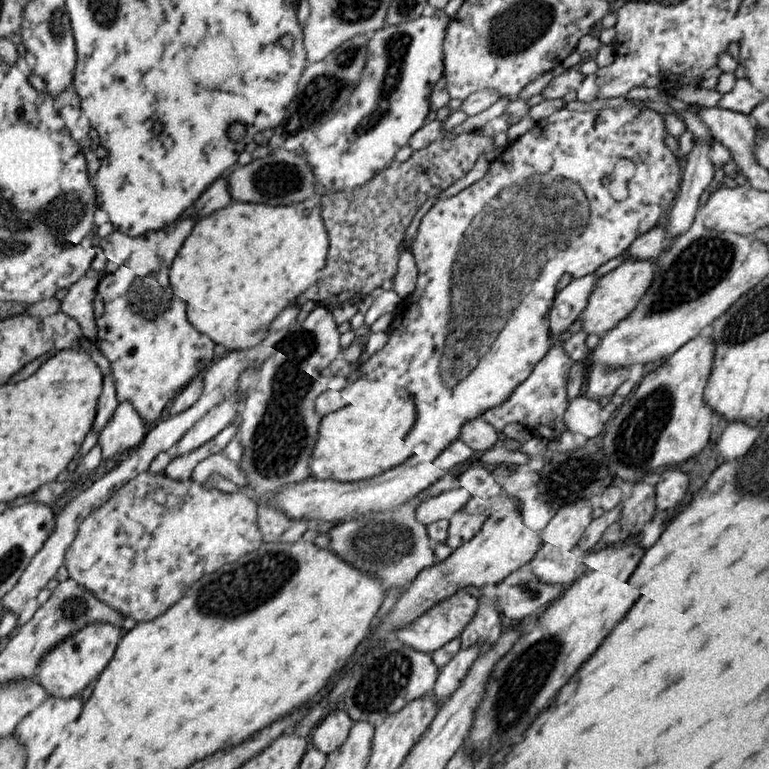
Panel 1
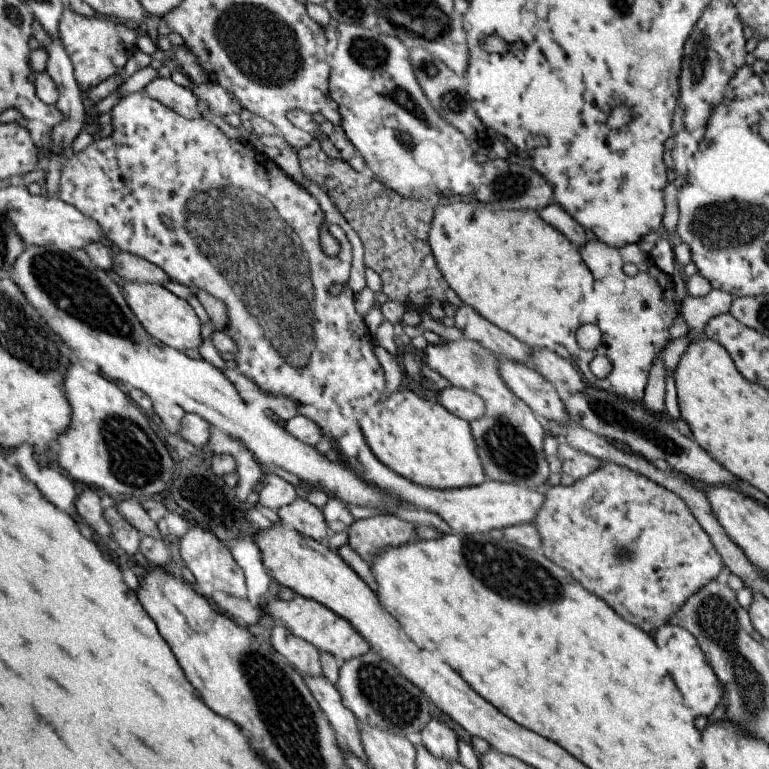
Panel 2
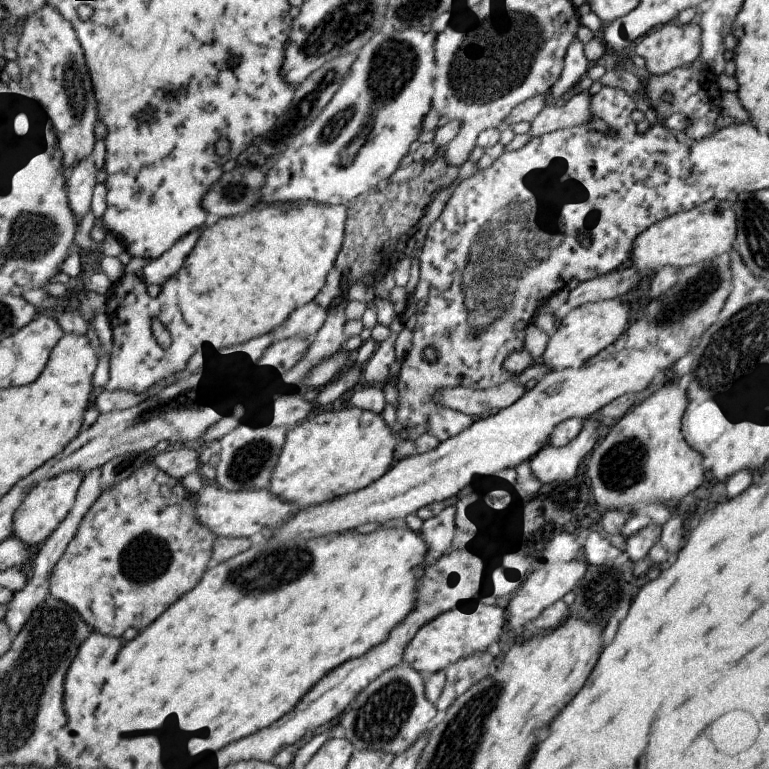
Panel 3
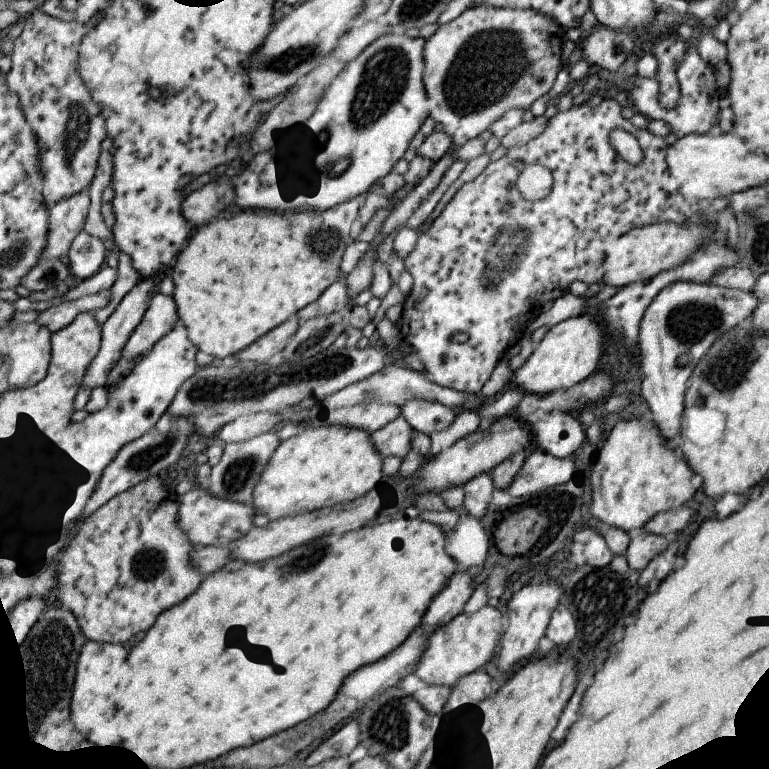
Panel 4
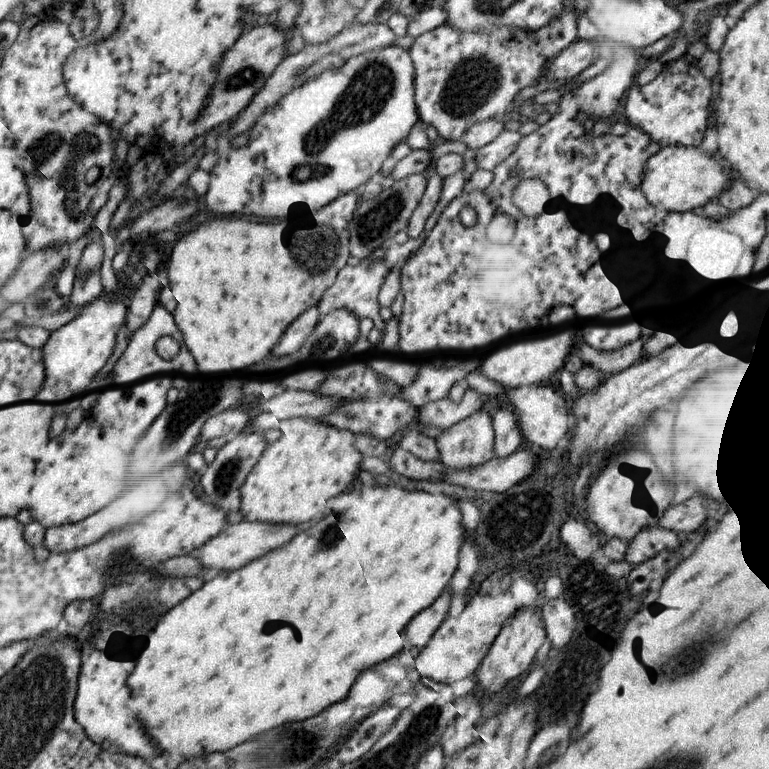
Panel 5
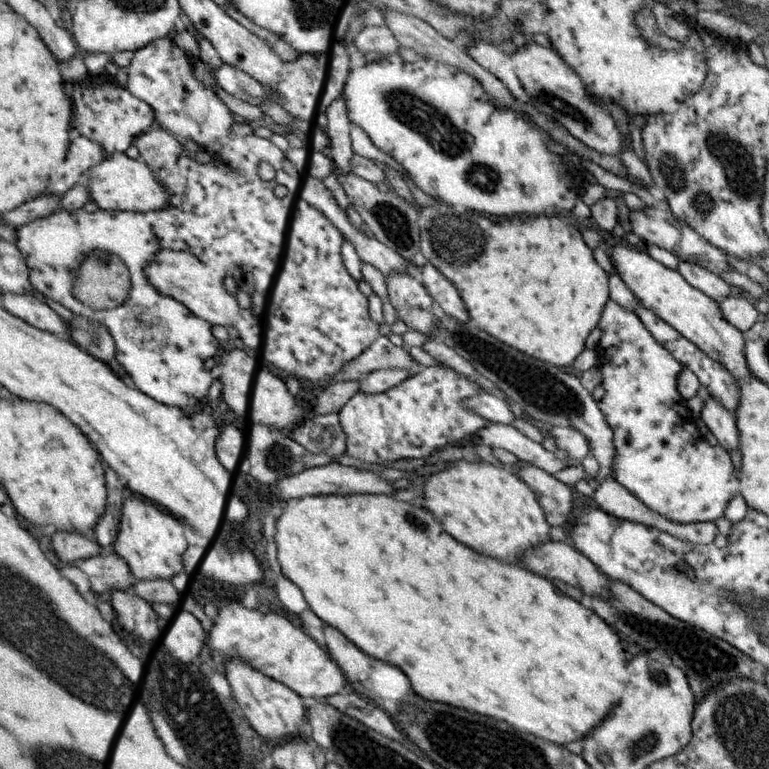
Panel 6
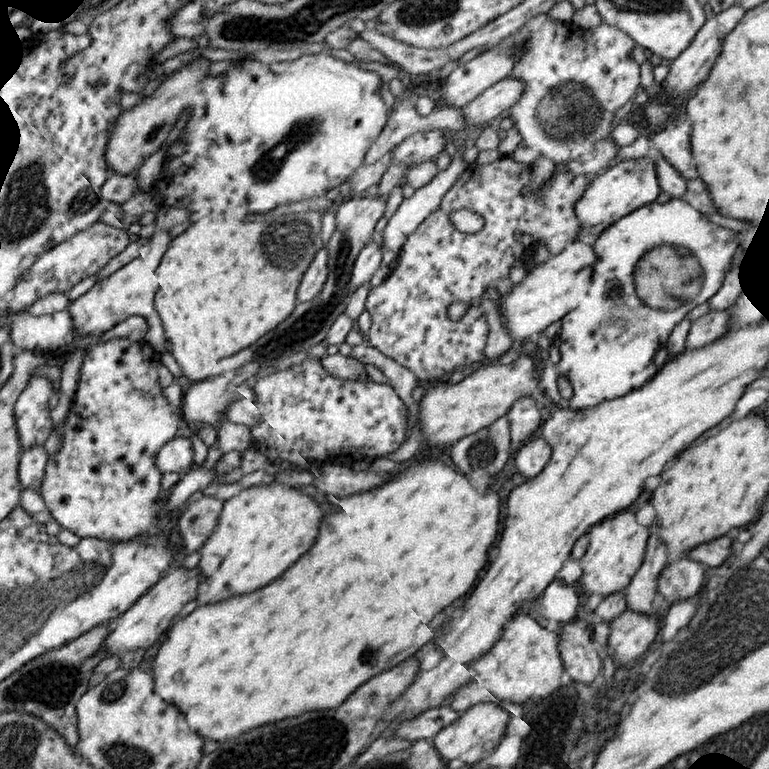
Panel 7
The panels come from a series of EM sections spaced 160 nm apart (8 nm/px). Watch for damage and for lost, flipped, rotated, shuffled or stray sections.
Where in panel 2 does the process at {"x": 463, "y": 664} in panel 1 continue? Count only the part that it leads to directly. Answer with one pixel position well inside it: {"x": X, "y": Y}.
{"x": 344, "y": 723}

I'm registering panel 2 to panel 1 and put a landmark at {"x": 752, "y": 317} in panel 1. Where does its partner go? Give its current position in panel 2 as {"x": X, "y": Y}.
{"x": 8, "y": 322}

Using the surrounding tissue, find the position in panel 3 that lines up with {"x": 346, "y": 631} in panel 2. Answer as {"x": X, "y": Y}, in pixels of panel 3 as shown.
{"x": 422, "y": 631}

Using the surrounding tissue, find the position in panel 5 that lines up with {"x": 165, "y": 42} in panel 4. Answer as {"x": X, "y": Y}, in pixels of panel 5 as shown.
{"x": 162, "y": 40}

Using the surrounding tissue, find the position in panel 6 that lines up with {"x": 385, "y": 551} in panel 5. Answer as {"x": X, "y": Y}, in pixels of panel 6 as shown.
{"x": 370, "y": 564}

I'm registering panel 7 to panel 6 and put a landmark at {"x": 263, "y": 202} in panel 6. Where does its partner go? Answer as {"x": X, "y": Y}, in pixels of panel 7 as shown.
{"x": 514, "y": 192}

